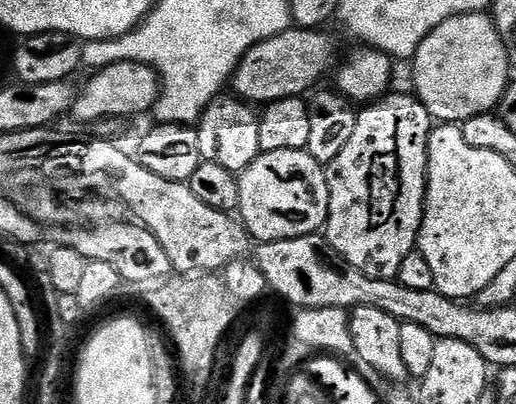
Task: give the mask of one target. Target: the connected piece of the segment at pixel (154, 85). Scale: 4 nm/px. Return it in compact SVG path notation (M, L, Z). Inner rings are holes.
M119 62L94 71L90 76L93 77L86 82L85 89L76 93L71 109L71 116L82 120L86 126L92 126L108 116L134 118L156 109L157 100L161 96L161 77L146 64Z

